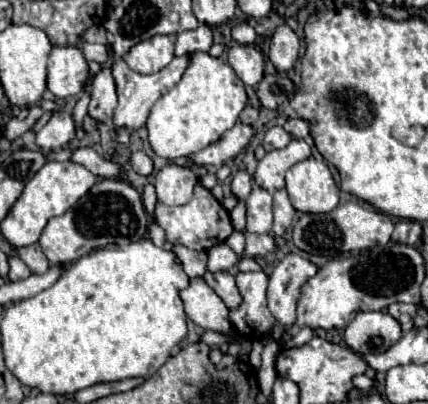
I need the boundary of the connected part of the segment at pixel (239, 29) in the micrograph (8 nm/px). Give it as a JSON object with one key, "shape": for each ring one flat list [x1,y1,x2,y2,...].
{"shape":[[241,22,241,24,233,26,233,28,231,28,231,36,233,36,233,40,239,42,239,44,255,44,255,40,257,40,255,30,253,30,247,22]]}

